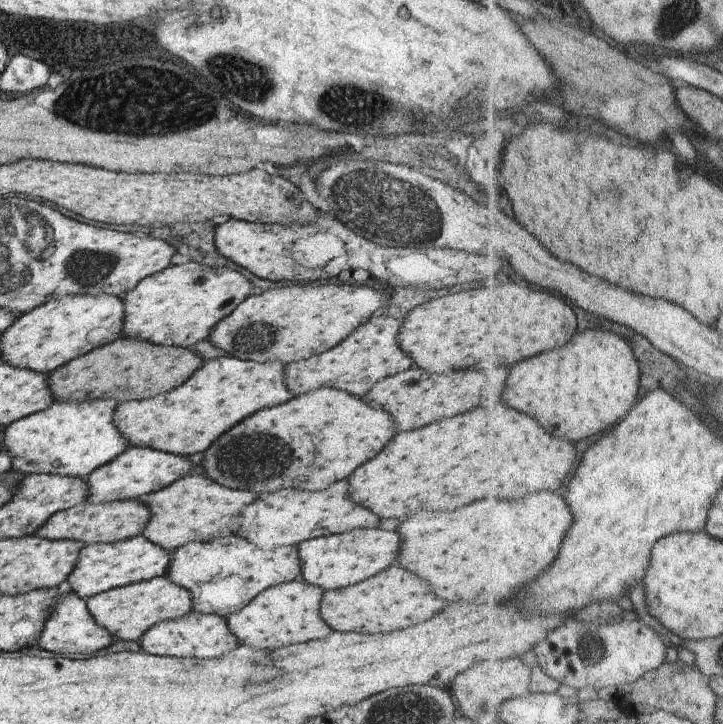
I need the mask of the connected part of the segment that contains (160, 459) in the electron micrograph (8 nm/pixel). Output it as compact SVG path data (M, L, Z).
M129 447L112 462L99 466L85 479L88 484L87 500L96 504L117 500L138 499L156 492L190 474L192 462L183 456L154 450L148 447Z

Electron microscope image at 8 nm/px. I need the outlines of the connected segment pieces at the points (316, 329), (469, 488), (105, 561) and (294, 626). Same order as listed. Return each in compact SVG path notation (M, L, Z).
M318 284L310 286L280 286L266 290L264 294L248 296L244 302L240 302L229 316L224 317L212 328L208 339L218 350L224 350L227 355L238 357L240 360L253 360L260 363L281 362L290 363L310 358L326 352L328 349L340 344L344 338L352 334L362 322L368 320L376 310L386 306L386 296L380 290L368 286L348 286L348 284Z
M502 402L498 408L476 408L456 418L434 422L412 432L398 432L372 460L356 468L348 482L352 486L352 500L360 502L360 506L376 512L382 518L406 518L424 506L454 510L482 498L512 500L526 498L532 492L560 490L572 474L576 458L578 448L574 442L556 438L540 424L540 420Z
M142 535L133 536L132 538L113 543L87 543L82 547L82 550L80 550L80 556L78 556L72 572L70 572L68 578L66 578L65 586L86 600L88 597L109 591L113 588L125 587L128 583L134 584L146 579L150 580L152 577L166 575L168 564L170 564L170 551L164 550L164 548L152 544L152 542L148 542Z
M300 579L272 585L257 594L244 608L226 617L230 632L240 645L276 650L291 644L328 636L332 628L320 616L320 600L325 590Z

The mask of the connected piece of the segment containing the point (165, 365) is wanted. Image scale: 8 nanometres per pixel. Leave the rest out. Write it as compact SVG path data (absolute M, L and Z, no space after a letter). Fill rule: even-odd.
M120 336L52 370L48 376L48 388L53 400L58 402L104 399L125 403L152 398L178 388L184 384L184 380L188 380L188 376L192 376L192 372L196 372L196 368L200 368L202 356L198 356L194 350ZM62 378L66 378L66 382ZM152 378L154 384L140 384Z

